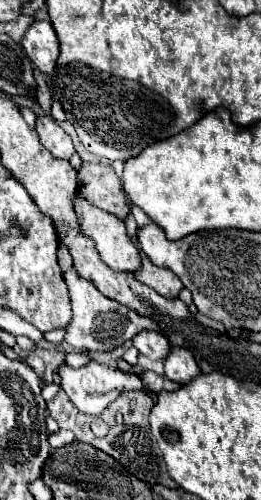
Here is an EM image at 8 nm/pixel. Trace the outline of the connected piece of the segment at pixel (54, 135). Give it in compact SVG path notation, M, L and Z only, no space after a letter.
M37 115L35 131L41 137L43 147L57 159L69 159L73 155L73 143L71 137L57 125L49 115Z

